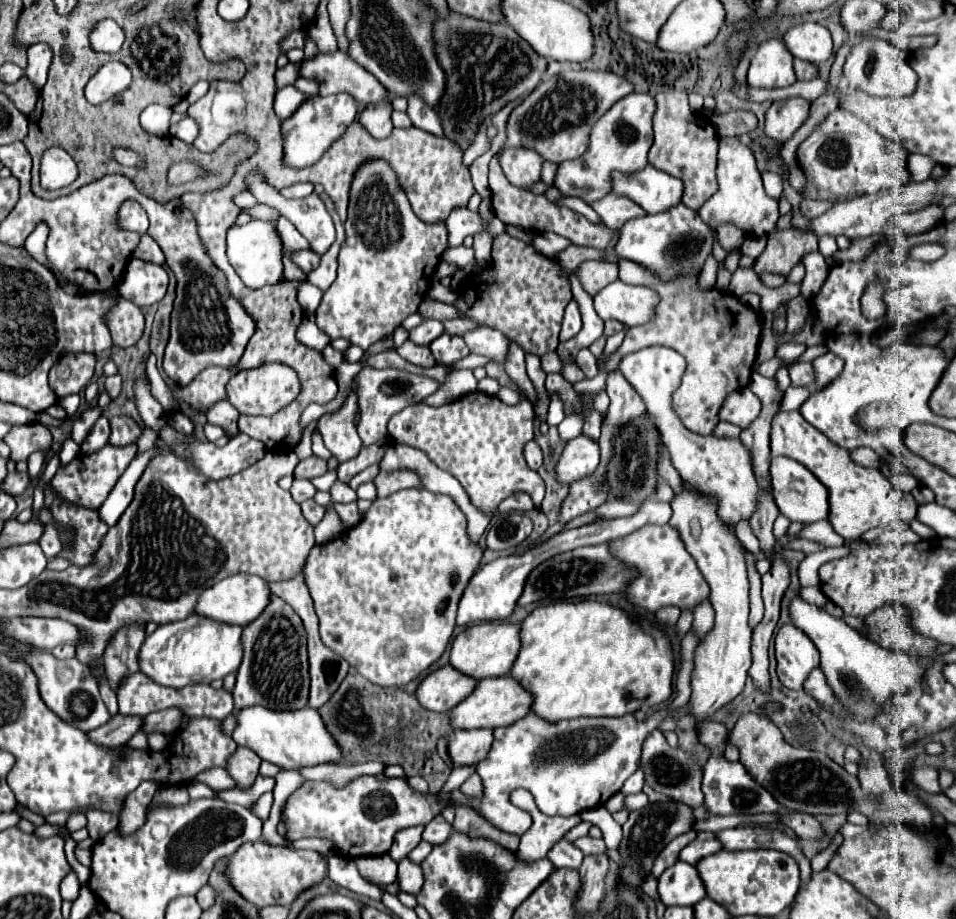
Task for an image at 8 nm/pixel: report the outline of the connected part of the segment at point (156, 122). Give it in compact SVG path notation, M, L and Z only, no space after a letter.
M153 104L153 106L149 106L149 108L145 108L141 112L141 126L149 134L167 136L169 134L169 126L171 126L171 122L169 122L171 120L171 114L173 114L173 108Z

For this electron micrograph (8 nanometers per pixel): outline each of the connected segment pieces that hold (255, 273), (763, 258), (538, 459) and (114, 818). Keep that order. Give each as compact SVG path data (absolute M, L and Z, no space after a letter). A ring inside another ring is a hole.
M251 220L243 226L229 228L227 234L227 256L239 278L249 288L261 288L267 284L277 284L283 276L283 242L277 232L277 226L273 222L263 220Z
M775 230L769 236L769 242L761 256L755 260L753 270L757 278L765 272L773 274L789 274L797 264L801 264L803 256L817 250L817 238L813 234L805 234L803 230Z
M531 440L531 442L525 444L523 456L525 456L525 462L527 462L527 466L531 470L537 470L543 464L543 454L541 454L541 448L535 444L535 440Z
M87 810L87 830L93 840L99 840L105 836L107 830L113 830L119 824L119 816L103 810Z

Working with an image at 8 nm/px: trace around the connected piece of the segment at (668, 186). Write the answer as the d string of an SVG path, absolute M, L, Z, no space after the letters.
M649 164L645 170L637 174L617 176L617 184L613 184L613 194L629 196L647 214L659 214L681 204L683 188L681 180Z

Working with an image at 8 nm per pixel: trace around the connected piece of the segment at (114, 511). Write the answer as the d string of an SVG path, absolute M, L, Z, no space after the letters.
M141 454L141 456L137 456L137 460L133 460L129 464L129 468L123 472L123 476L115 484L115 488L111 490L111 494L107 496L107 500L97 510L101 522L105 522L109 526L117 524L117 520L121 518L121 514L125 512L125 508L133 500L133 488L135 488L137 480L139 480L141 472L145 470L145 464L149 464L149 454Z

